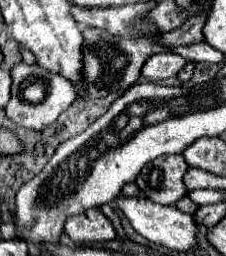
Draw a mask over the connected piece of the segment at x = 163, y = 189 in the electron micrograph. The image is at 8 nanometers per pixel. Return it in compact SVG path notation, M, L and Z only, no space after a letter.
M162 155L150 161L138 175L136 185L142 195L160 205L174 205L186 195L182 181L188 165L182 155Z

